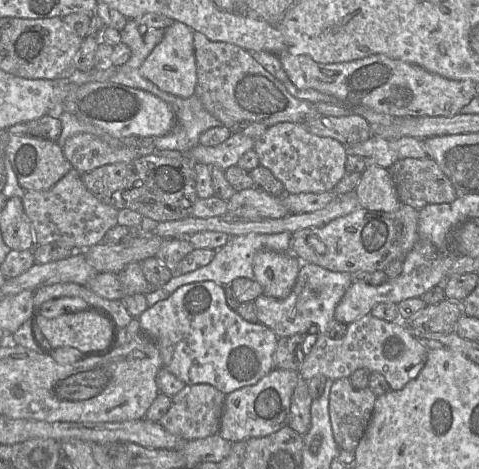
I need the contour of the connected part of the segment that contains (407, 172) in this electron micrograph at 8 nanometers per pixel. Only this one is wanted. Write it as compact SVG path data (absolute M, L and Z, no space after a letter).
M405 158L388 168L399 200L417 210L429 204L451 203L458 196L431 158Z

